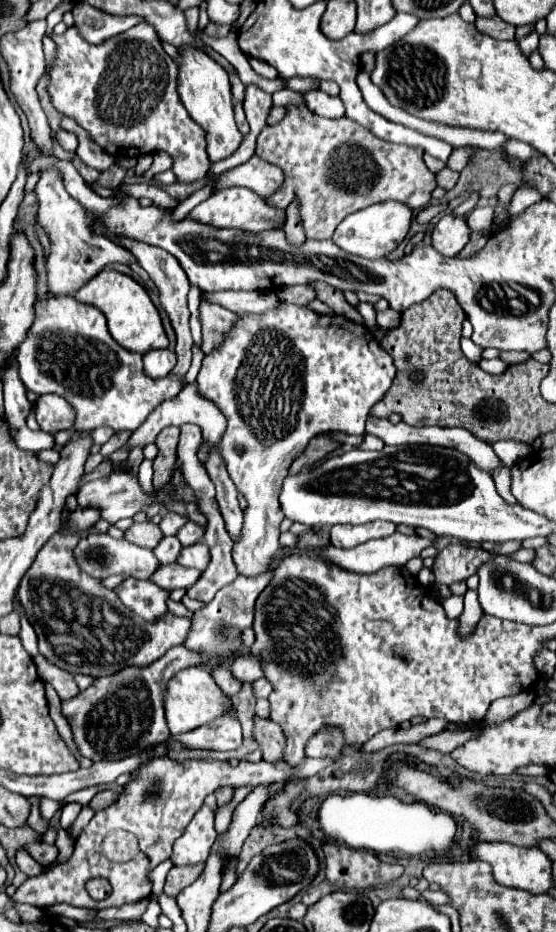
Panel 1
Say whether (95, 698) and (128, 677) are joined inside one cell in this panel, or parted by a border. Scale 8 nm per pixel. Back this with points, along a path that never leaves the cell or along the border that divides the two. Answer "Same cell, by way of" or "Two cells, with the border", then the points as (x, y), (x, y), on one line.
Same cell, by way of (111, 687)

